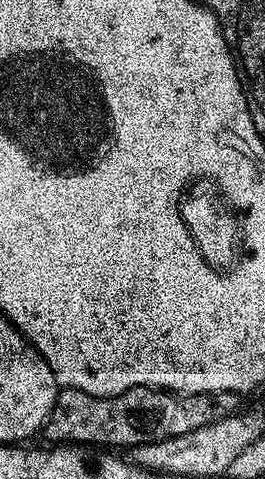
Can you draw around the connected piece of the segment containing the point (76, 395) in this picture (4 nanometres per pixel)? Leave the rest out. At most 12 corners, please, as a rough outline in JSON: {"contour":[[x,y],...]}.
{"contour":[[57,390],[52,445],[131,449],[241,410],[235,391]]}

